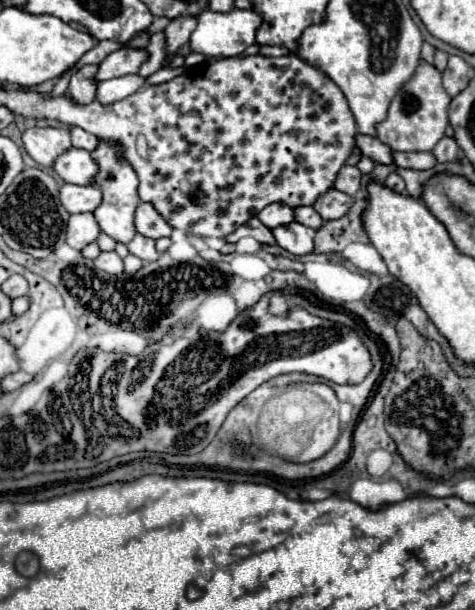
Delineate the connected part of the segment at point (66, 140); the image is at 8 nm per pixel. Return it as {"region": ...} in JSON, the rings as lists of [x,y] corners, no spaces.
{"region":[[[32,127],[22,133],[26,153],[38,163],[50,167],[58,153],[70,149],[70,133],[56,127]]]}

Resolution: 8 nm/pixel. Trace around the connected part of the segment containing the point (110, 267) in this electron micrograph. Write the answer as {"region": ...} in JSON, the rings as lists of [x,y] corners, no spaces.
{"region":[[[102,251],[102,253],[94,259],[94,265],[96,265],[98,269],[110,273],[110,275],[124,271],[122,259],[116,255],[116,251]]]}

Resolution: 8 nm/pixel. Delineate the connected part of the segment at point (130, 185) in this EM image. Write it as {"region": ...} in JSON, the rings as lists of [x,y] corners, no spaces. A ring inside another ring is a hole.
{"region":[[[100,139],[98,147],[90,153],[92,159],[98,165],[98,173],[94,177],[94,185],[98,185],[102,189],[102,203],[94,209],[94,217],[96,223],[100,225],[100,229],[104,233],[108,233],[110,237],[114,237],[120,243],[128,243],[134,233],[134,211],[140,205],[140,197],[138,197],[138,177],[134,173],[134,169],[130,167],[130,163],[124,157],[124,147],[120,143],[108,143],[104,139]]]}

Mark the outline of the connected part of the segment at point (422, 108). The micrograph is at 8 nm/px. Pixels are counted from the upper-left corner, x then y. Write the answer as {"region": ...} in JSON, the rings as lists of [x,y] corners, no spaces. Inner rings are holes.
{"region":[[[420,59],[414,75],[394,95],[386,119],[376,125],[376,137],[394,151],[432,151],[444,137],[444,129],[448,125],[448,103],[450,95],[442,87],[442,73],[434,65]]]}

